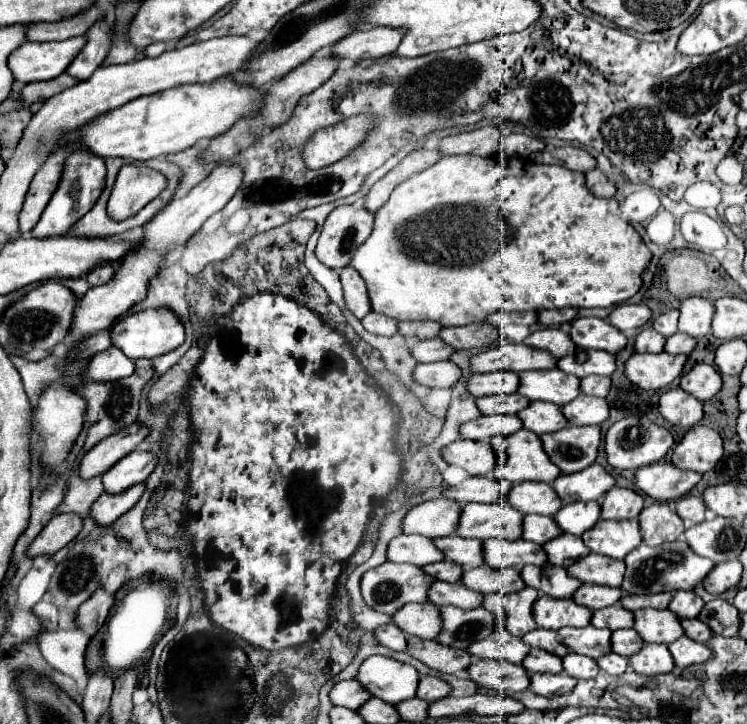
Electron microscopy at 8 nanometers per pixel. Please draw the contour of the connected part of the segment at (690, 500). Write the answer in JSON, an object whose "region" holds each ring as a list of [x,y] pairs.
{"region":[[[685,495],[681,499],[675,501],[675,511],[681,519],[689,519],[693,523],[701,523],[705,519],[705,503],[701,497],[695,497],[695,495]]]}

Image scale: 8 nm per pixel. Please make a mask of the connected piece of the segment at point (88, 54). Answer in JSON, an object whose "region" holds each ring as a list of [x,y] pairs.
{"region":[[[97,21],[89,31],[87,31],[87,45],[81,49],[81,53],[73,59],[73,63],[67,67],[67,73],[79,81],[89,79],[93,71],[103,63],[107,57],[107,51],[111,47],[111,33],[103,27],[103,21]]]}

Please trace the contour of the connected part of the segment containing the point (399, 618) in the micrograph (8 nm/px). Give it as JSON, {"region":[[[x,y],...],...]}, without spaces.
{"region":[[[429,601],[403,605],[393,615],[393,623],[405,635],[435,639],[439,635],[439,609],[435,605],[431,605]]]}

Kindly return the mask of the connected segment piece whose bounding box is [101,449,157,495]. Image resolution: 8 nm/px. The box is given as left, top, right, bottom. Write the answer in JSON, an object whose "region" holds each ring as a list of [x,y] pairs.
{"region":[[[137,449],[117,461],[107,473],[103,473],[103,489],[105,493],[123,493],[125,489],[143,483],[151,471],[155,469],[157,457],[145,449]]]}

